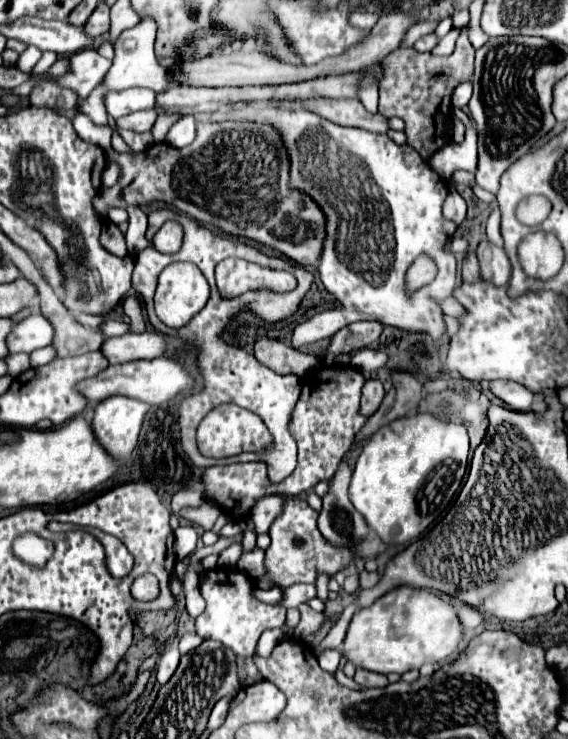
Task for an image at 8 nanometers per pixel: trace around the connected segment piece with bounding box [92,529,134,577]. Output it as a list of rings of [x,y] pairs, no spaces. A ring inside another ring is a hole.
[[[92,529],[92,535],[100,539],[100,543],[104,545],[106,549],[106,563],[108,563],[108,569],[114,577],[124,577],[126,573],[130,573],[132,569],[132,563],[134,559],[130,557],[128,549],[112,535],[100,531],[100,529]]]

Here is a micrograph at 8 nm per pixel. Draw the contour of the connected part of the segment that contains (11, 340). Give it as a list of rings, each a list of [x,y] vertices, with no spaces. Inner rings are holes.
[[[32,313],[12,327],[6,337],[6,347],[10,353],[32,353],[34,349],[50,345],[52,337],[52,325],[40,313]]]

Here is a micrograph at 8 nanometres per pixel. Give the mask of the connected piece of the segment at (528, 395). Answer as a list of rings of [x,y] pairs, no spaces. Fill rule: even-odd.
[[[506,379],[490,381],[490,391],[494,397],[504,401],[514,411],[528,411],[532,405],[532,399],[534,399],[532,391],[528,391],[526,387],[522,387],[518,383],[506,381]]]

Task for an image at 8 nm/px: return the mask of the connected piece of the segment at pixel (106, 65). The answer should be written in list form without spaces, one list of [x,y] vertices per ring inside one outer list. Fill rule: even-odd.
[[[82,49],[82,53],[74,53],[74,57],[70,55],[70,65],[72,73],[58,77],[56,81],[62,87],[74,89],[80,97],[86,97],[86,93],[90,93],[90,89],[102,81],[102,75],[108,73],[112,61],[102,57],[96,49]]]

